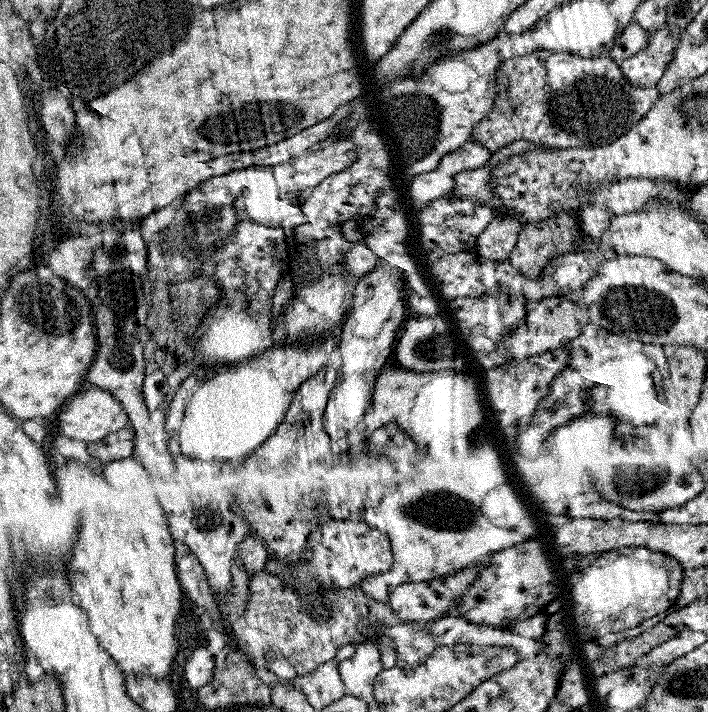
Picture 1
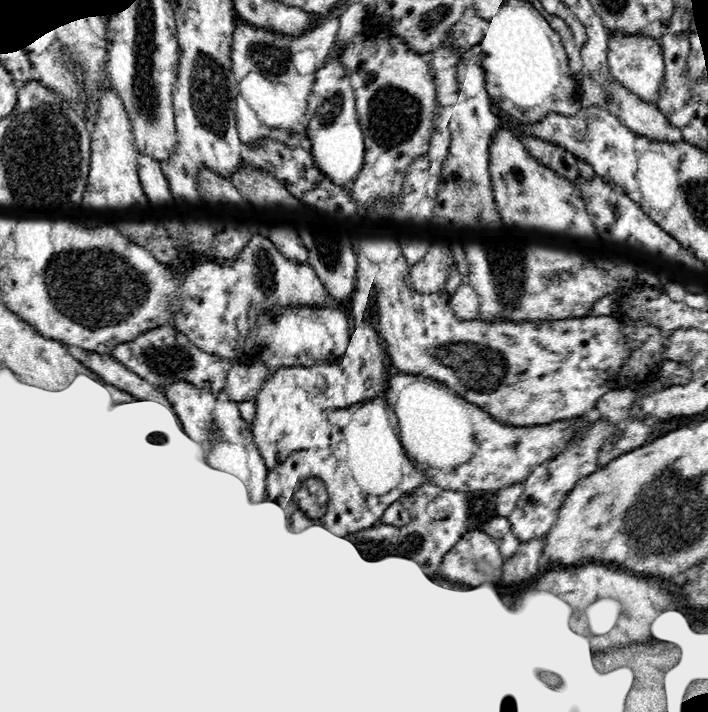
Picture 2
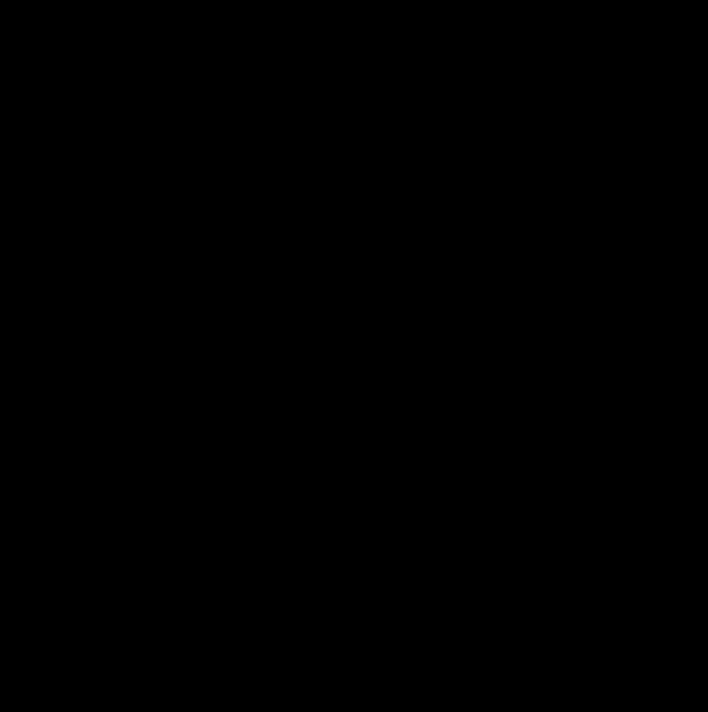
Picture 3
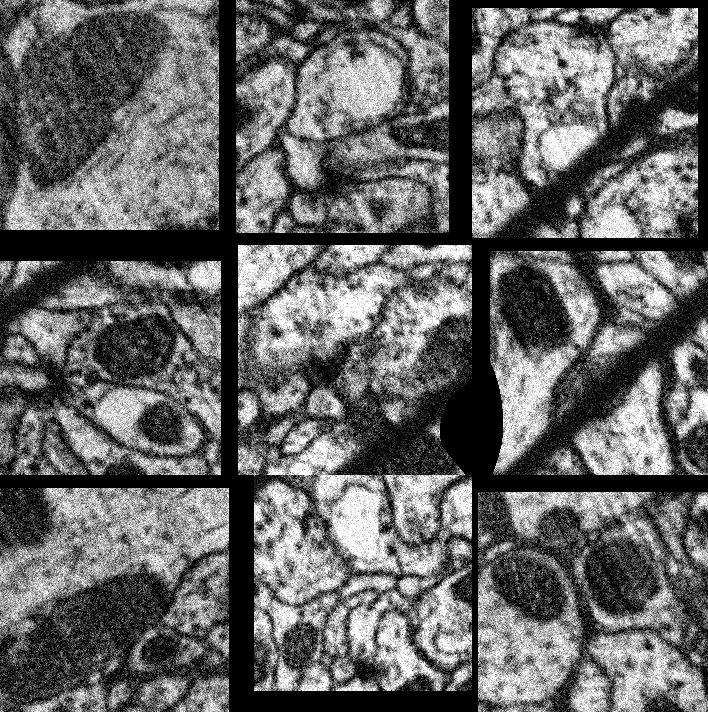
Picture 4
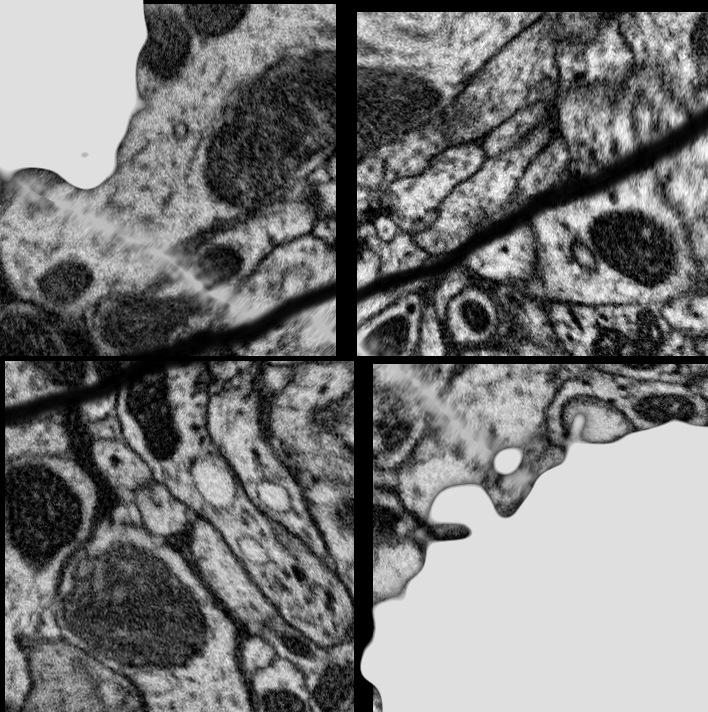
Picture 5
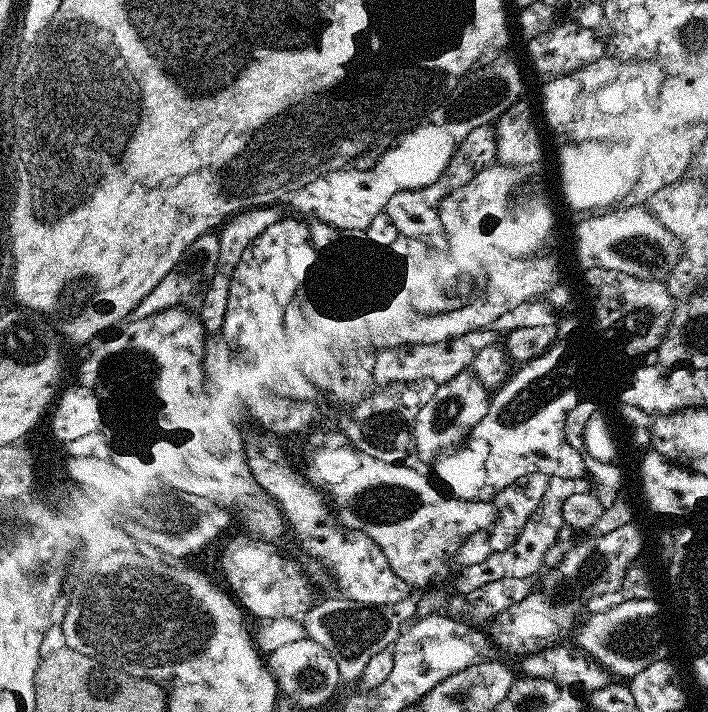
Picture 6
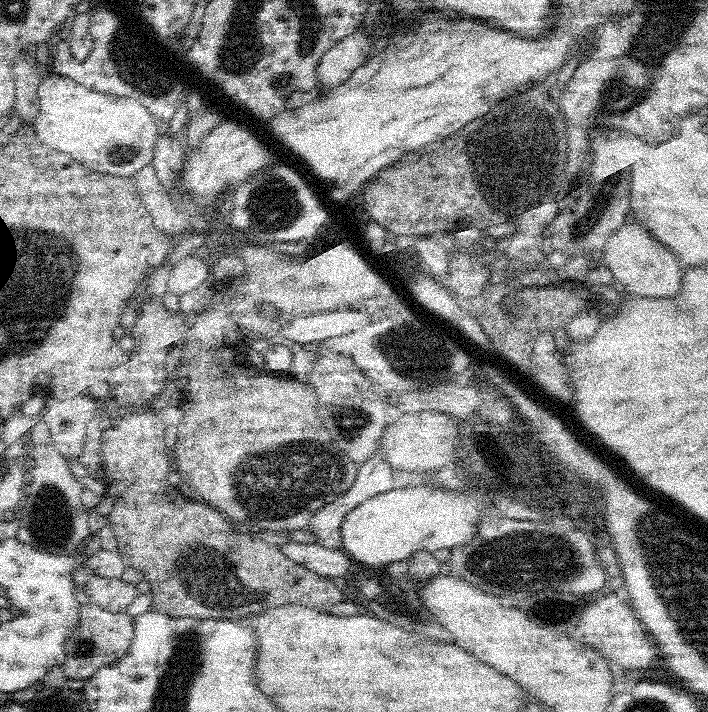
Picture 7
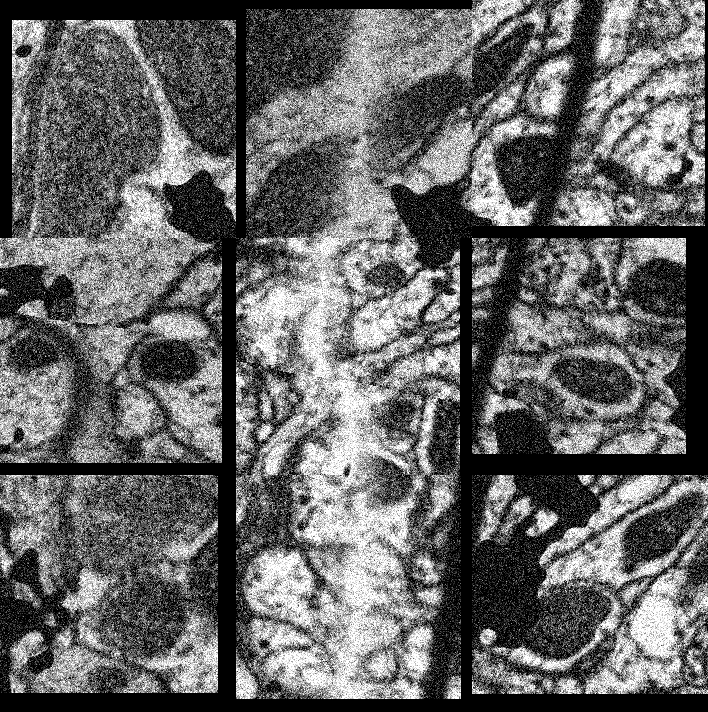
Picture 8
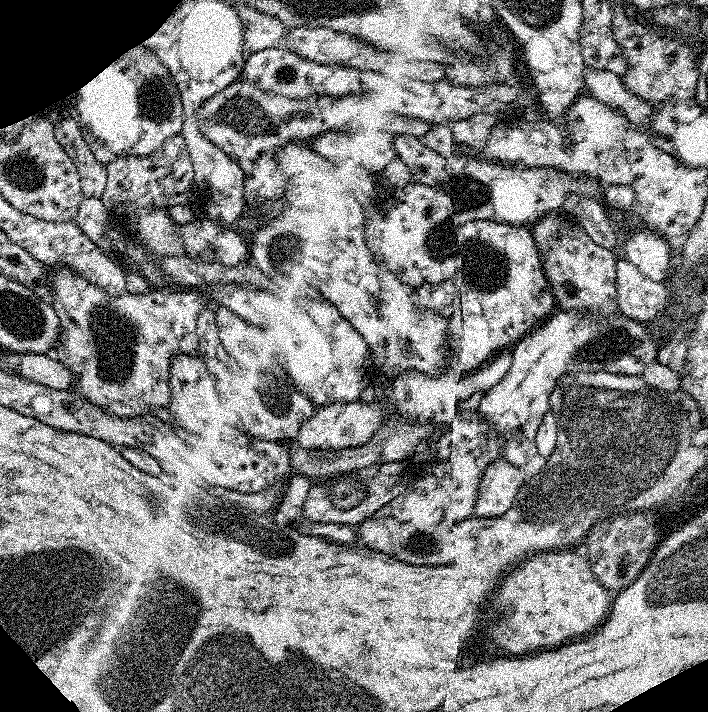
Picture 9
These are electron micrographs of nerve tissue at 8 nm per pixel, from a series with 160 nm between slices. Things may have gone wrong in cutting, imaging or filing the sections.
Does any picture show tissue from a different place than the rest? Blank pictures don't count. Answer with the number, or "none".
7

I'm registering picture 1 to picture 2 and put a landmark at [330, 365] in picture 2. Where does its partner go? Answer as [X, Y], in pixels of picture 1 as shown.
[357, 322]

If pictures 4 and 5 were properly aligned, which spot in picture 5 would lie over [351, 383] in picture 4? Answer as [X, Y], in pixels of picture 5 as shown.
[581, 126]

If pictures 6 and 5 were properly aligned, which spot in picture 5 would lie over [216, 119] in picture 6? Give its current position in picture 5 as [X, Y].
[184, 118]

